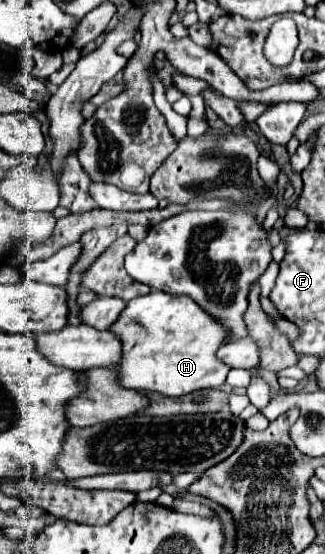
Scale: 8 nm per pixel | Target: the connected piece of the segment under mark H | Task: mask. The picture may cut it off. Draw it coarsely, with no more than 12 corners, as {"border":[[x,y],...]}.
{"border":[[187,296],[133,298],[109,330],[127,390],[219,388],[229,332]]}

